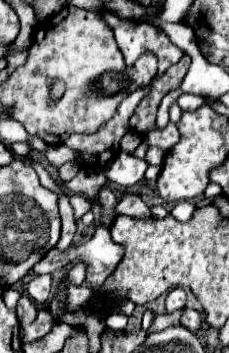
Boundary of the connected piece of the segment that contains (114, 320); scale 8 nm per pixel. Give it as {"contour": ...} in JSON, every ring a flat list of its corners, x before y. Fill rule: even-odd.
{"contour":[[111,313,111,315,105,319,105,325,107,325,109,329,113,329,113,331,121,331,121,329,127,327,127,321,129,321,127,315,123,315,123,313]]}

